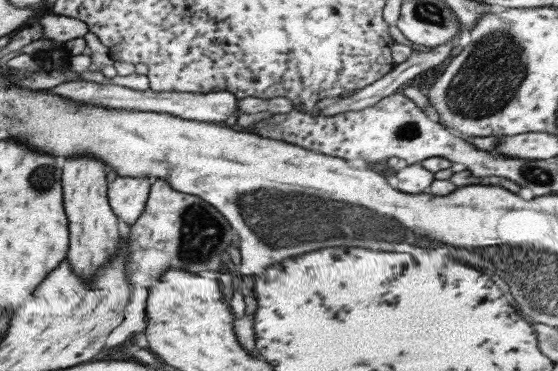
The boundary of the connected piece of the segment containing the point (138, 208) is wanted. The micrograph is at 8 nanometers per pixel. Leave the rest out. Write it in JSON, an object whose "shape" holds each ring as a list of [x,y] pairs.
{"shape":[[[116,176],[107,186],[107,202],[113,214],[125,224],[133,224],[145,208],[152,180]]]}

